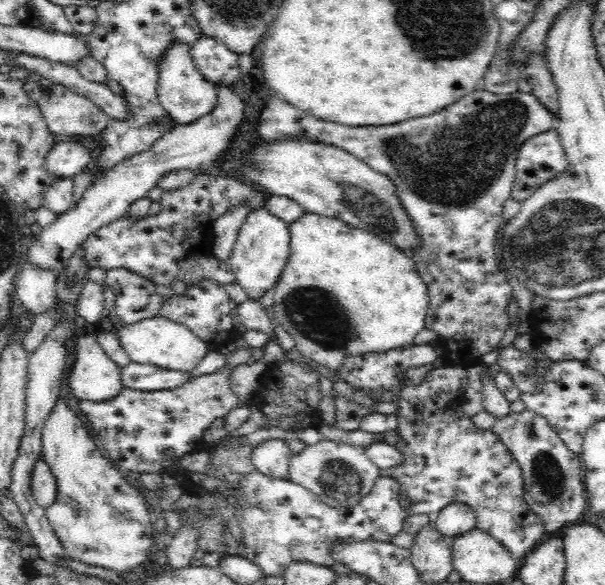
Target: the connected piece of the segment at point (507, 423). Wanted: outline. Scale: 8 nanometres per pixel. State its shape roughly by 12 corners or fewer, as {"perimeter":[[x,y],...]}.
{"perimeter":[[527,408],[492,426],[545,537],[586,508],[583,464]]}

